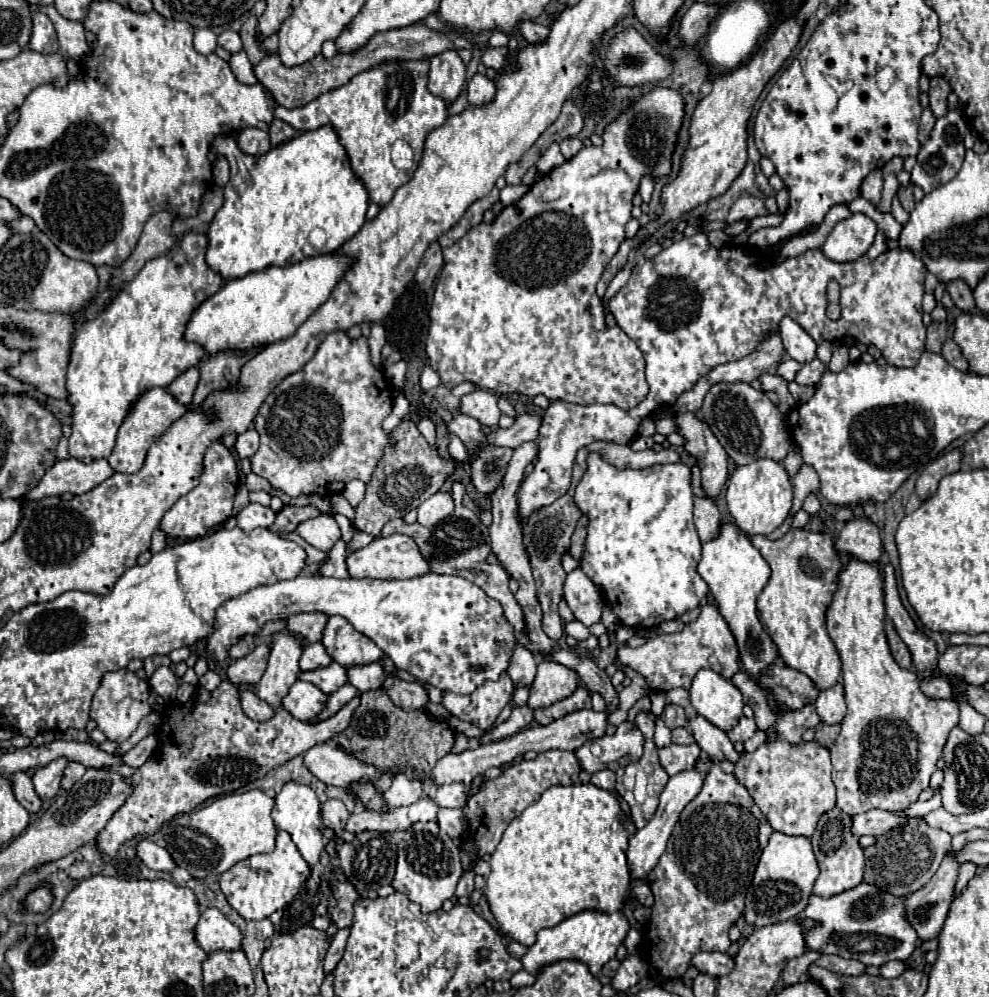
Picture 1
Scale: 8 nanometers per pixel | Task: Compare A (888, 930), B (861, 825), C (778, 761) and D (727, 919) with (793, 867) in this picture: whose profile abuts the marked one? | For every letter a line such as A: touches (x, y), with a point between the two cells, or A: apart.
A: touches (805, 907)
B: apart
C: touches (792, 835)
D: touches (754, 872)

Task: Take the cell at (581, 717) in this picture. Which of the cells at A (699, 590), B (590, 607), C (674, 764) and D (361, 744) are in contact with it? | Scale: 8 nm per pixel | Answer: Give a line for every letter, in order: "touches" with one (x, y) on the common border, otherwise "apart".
A: apart
B: apart
C: apart
D: touches (434, 766)

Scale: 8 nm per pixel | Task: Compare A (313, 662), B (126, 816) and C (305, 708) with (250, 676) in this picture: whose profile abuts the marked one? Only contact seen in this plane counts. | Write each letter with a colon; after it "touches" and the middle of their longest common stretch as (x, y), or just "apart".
A: apart
B: touches (235, 684)
C: apart

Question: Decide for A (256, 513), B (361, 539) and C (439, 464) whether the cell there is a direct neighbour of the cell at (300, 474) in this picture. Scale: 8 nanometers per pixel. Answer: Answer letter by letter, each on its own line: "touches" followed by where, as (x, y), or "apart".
A: apart
B: apart
C: touches (381, 457)

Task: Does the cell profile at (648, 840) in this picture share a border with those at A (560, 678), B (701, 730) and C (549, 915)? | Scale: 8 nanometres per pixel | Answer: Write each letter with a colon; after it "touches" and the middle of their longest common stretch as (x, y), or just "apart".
A: apart
B: touches (707, 756)
C: touches (626, 859)

